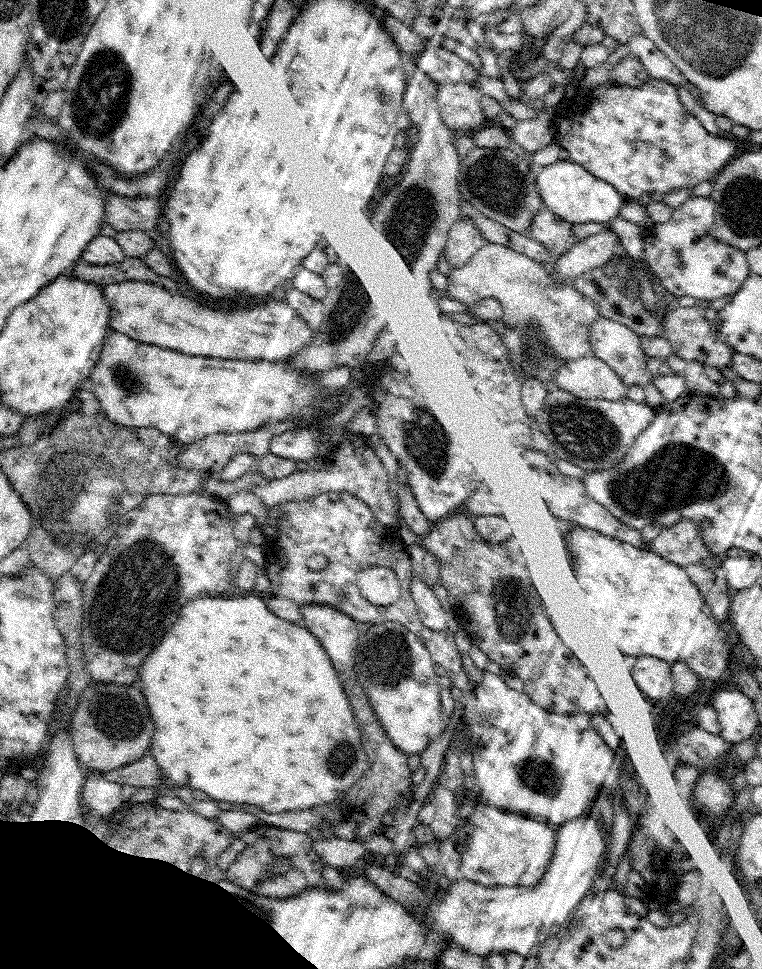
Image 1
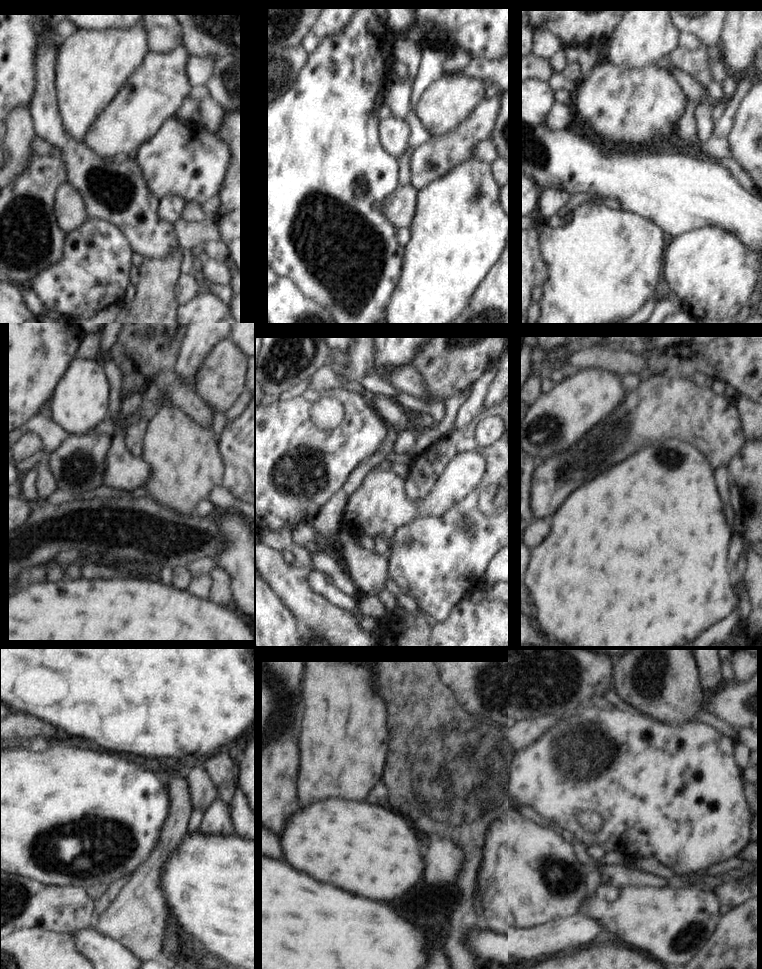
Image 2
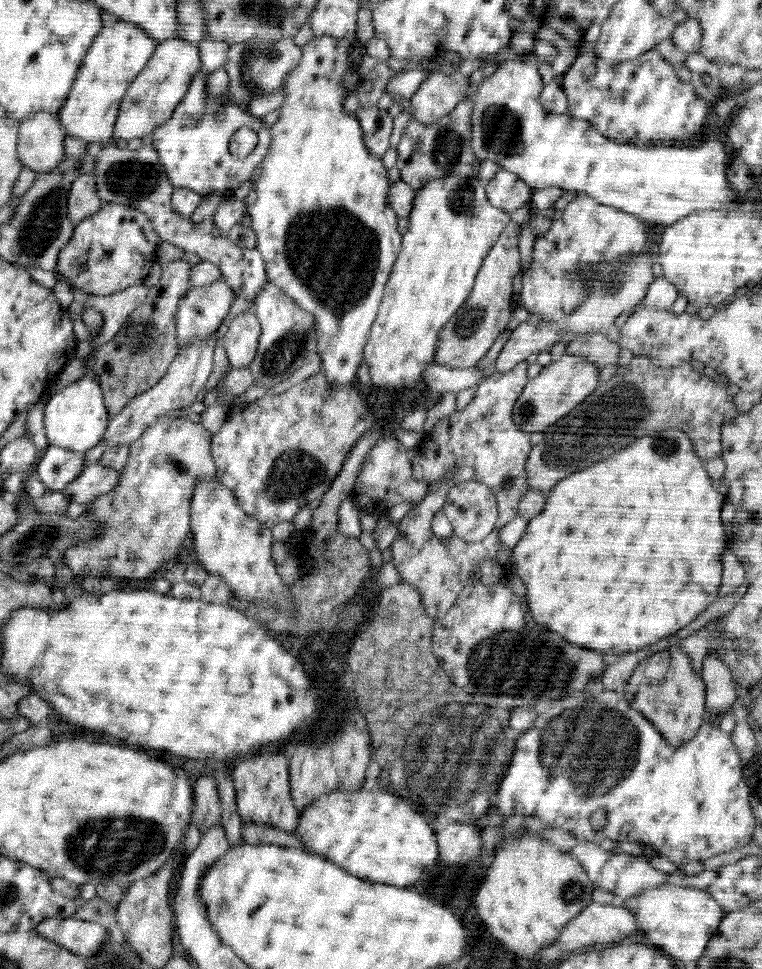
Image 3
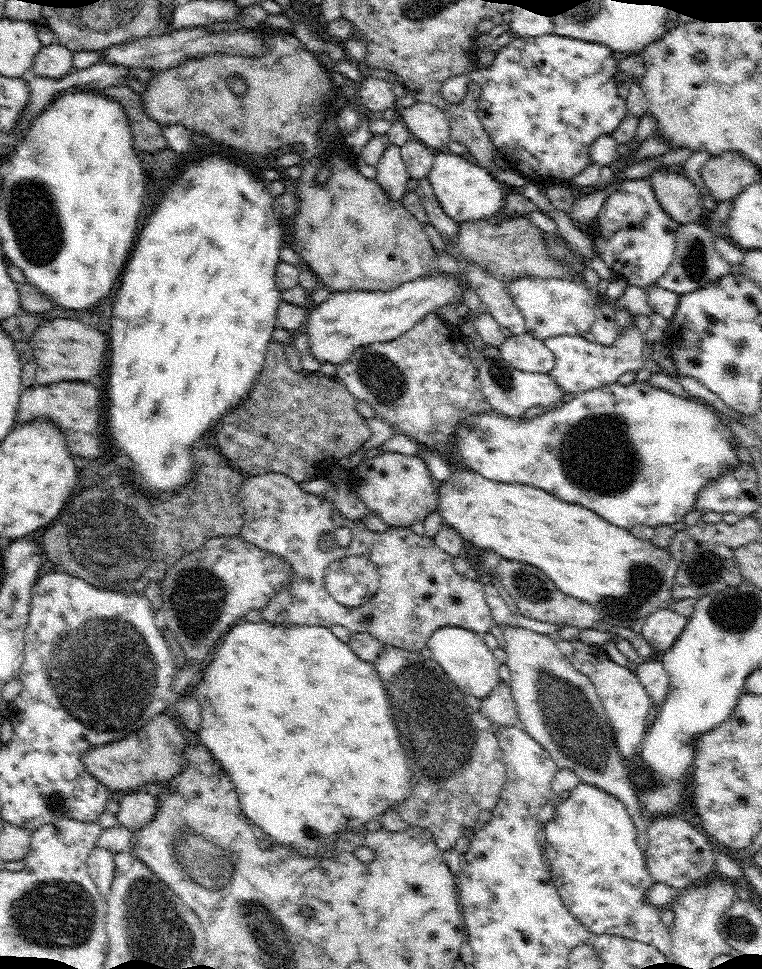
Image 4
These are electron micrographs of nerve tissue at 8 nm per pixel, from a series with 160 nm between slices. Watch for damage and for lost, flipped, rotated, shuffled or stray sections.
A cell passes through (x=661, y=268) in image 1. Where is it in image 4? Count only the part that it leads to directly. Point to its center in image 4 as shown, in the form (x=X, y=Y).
(x=632, y=237)

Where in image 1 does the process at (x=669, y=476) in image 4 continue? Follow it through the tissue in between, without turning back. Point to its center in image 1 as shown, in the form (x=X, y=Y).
(x=749, y=474)

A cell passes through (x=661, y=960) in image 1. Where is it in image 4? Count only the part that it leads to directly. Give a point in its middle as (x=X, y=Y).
(x=694, y=939)

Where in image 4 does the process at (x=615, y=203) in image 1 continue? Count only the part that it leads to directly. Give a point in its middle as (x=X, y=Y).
(x=466, y=193)

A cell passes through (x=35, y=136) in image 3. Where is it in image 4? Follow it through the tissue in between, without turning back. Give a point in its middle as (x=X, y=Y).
(x=725, y=175)

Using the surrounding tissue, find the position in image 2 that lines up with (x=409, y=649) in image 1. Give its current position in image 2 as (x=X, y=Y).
(x=536, y=420)

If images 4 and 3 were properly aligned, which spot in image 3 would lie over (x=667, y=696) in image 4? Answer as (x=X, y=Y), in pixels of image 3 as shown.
(x=576, y=187)

